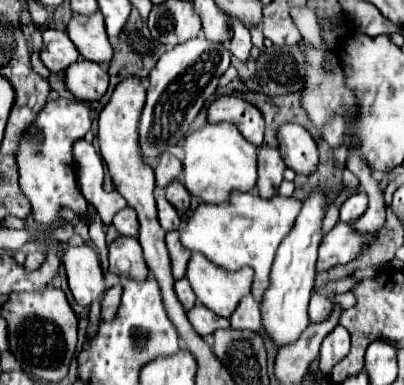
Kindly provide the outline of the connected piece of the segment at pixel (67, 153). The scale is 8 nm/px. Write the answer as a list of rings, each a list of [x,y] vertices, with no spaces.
[[[55,99],[49,101],[31,129],[23,135],[17,153],[19,165],[19,185],[33,207],[33,217],[39,227],[53,227],[59,223],[59,207],[69,207],[75,213],[87,211],[87,201],[75,185],[75,167],[71,147],[75,141],[83,139],[91,129],[91,117],[85,103],[75,99]]]

